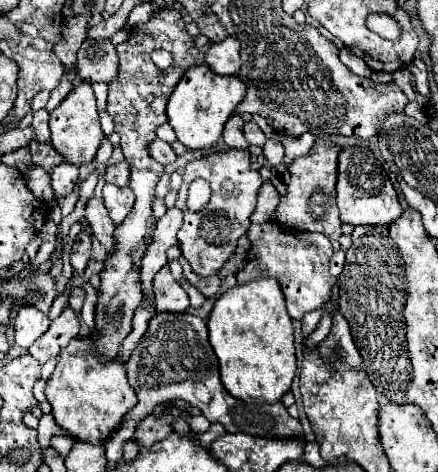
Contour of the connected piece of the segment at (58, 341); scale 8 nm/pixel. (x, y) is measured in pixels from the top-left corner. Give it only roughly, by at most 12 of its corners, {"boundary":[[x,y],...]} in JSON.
{"boundary":[[66,306],[46,334],[30,346],[44,364],[80,332],[78,314]]}

